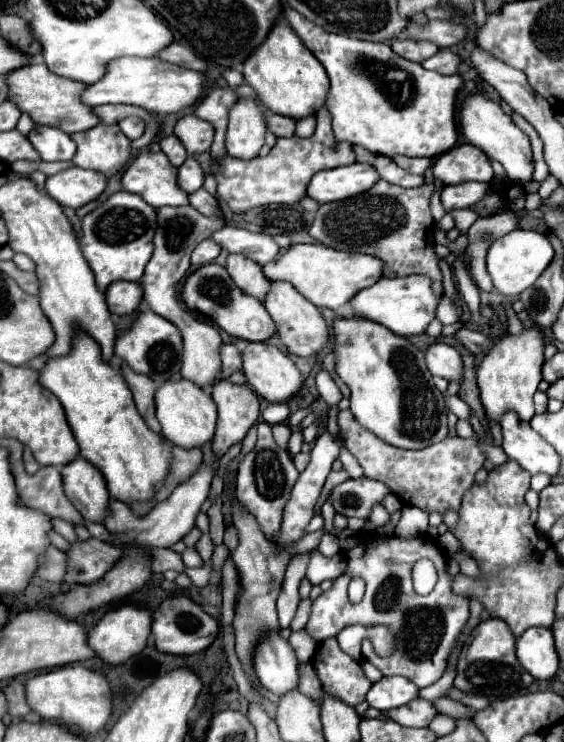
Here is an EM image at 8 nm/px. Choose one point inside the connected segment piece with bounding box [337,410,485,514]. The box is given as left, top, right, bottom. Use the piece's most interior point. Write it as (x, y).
(434, 479)

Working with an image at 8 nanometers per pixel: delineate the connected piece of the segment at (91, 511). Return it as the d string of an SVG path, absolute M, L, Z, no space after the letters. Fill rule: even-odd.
M81 456L63 466L63 490L85 520L103 524L109 516L109 492L103 474L85 464Z

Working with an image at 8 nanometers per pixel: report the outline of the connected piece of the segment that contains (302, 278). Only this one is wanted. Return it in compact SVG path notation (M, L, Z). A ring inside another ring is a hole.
M293 244L289 248L281 248L277 258L263 266L263 274L269 282L287 280L299 294L303 294L317 308L331 310L343 308L357 290L377 282L381 278L381 270L383 264L379 258L367 254L339 252L321 244Z

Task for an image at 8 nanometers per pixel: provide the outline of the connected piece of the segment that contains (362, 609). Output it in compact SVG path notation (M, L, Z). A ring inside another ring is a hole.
M357 536L357 546L347 554L347 570L339 576L333 586L323 592L311 606L311 616L305 632L321 642L329 636L337 636L337 630L349 624L363 626L387 626L395 638L395 652L381 658L371 642L363 642L363 656L377 666L383 676L405 676L417 688L425 688L437 682L447 666L451 648L469 618L469 600L451 592L451 576L445 572L445 556L441 546L431 538L377 538L377 536ZM427 558L437 568L437 584L431 594L419 596L411 584L411 566L415 560ZM353 578L365 580L365 596L359 604L351 604L347 598L347 586Z

